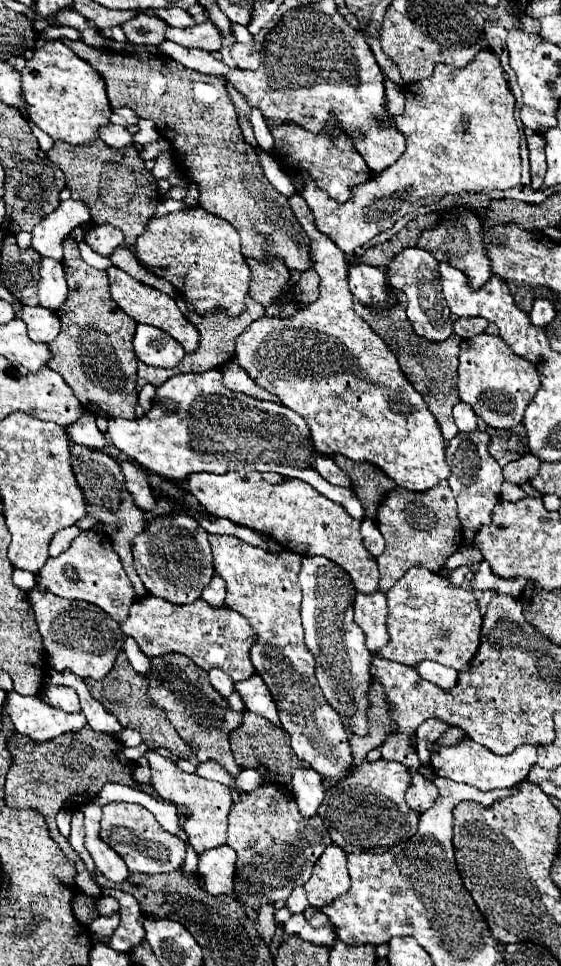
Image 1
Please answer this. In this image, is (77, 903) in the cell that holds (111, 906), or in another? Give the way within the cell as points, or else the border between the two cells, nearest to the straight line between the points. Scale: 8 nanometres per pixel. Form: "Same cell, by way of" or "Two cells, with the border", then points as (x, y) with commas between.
Two cells, with the border (97, 898), (96, 909), (99, 911), (99, 916)

